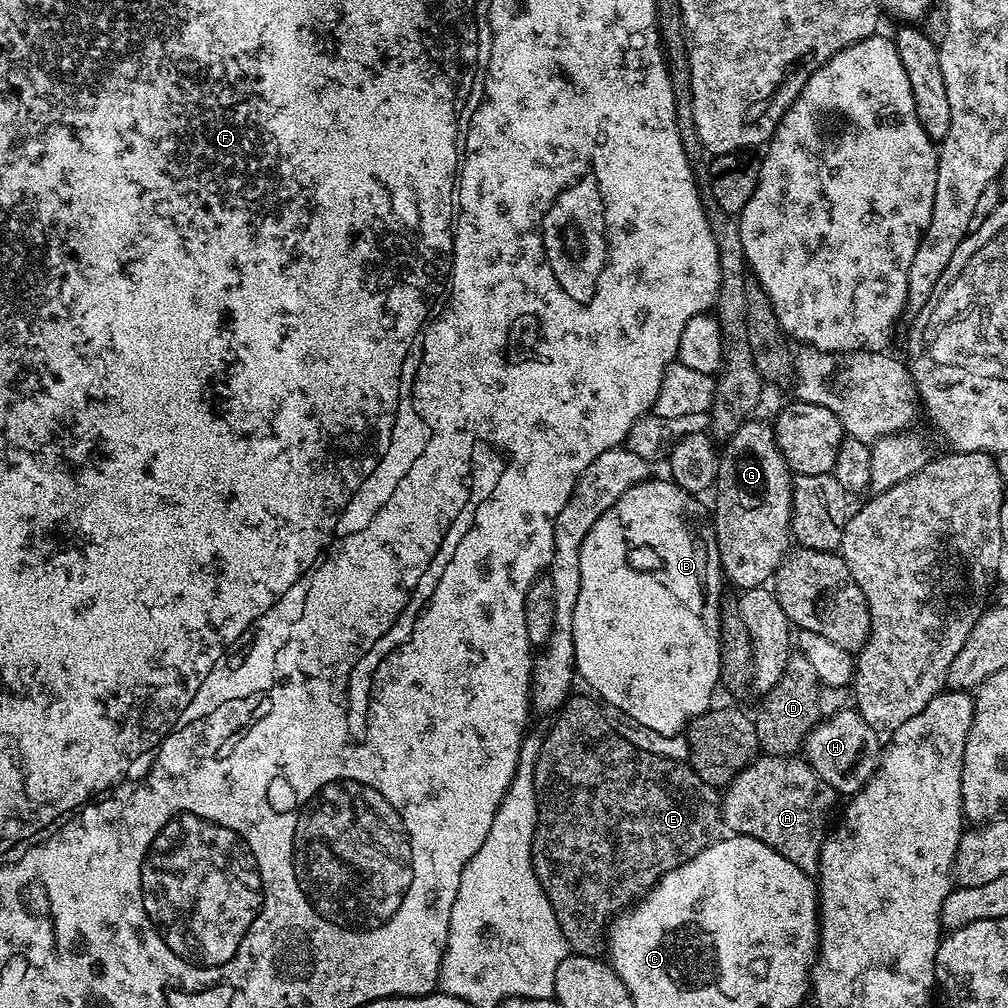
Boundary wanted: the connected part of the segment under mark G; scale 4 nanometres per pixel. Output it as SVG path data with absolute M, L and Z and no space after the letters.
M756 419L745 420L733 436L723 441L714 485L714 527L720 571L725 581L736 590L765 587L792 544L794 476L777 446L773 425Z

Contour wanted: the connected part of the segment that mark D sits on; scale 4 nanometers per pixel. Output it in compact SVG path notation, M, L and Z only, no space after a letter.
M799 650L793 651L786 662L782 678L774 682L769 692L763 693L764 705L761 706L760 713L755 713L754 716L761 753L792 758L803 749L804 739L822 719L818 706L821 687L814 674L814 666L810 666L810 661Z

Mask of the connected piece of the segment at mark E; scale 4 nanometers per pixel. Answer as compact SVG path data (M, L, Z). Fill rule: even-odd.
M571 695L565 700L563 709L555 713L552 724L555 731L552 733L551 740L548 740L547 747L544 748L543 759L540 760L540 772L534 772L538 822L532 843L532 865L534 874L558 918L558 926L566 938L569 949L578 956L600 956L606 948L605 929L612 921L631 908L636 901L641 900L662 877L670 874L670 870L690 862L690 858L702 854L702 850L716 843L718 837L725 831L724 815L720 809L721 793L714 786L702 782L702 778L698 778L691 764L683 759L671 760L662 758L658 754L649 754L647 750L634 746L634 742L626 739L623 732L616 731L610 720L600 720L600 712L592 708L585 695L576 695Z

